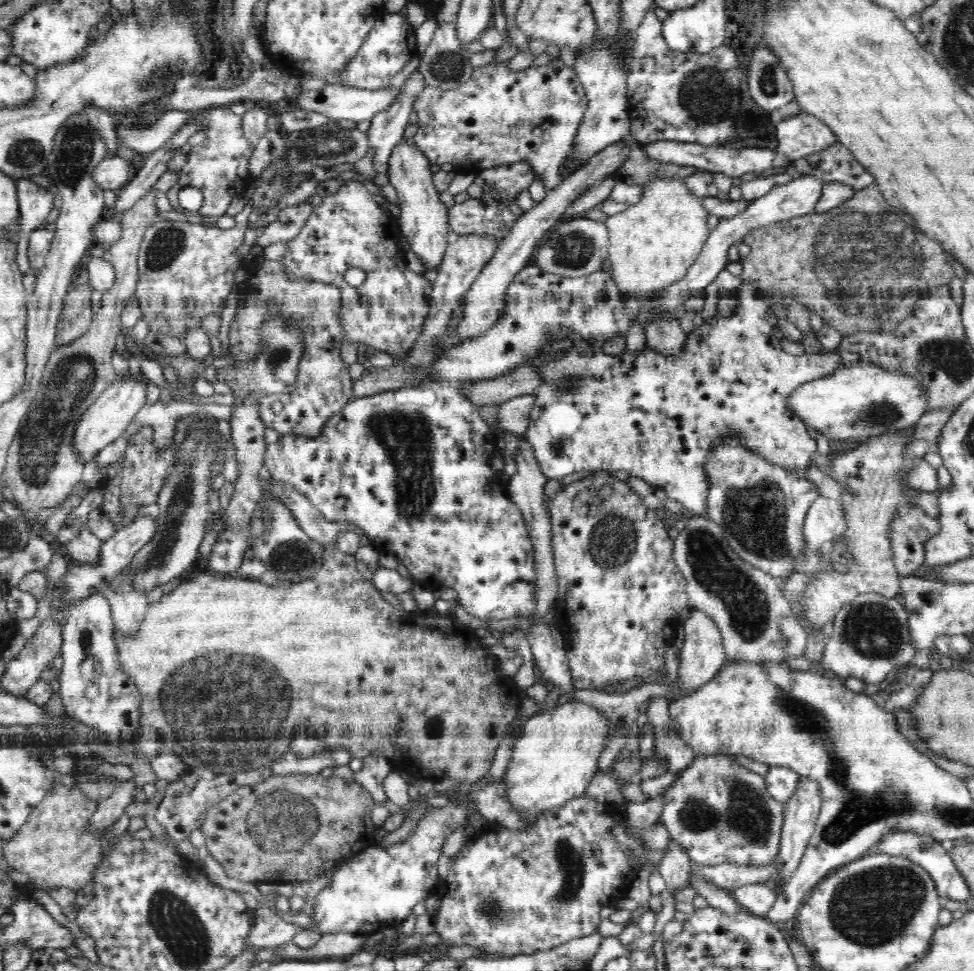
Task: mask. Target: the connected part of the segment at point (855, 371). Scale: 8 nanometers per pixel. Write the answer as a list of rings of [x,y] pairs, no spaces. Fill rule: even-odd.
[[[867,362],[841,366],[828,376],[805,382],[788,396],[788,409],[808,428],[830,440],[874,438],[889,431],[908,431],[928,412],[925,390],[912,376]]]

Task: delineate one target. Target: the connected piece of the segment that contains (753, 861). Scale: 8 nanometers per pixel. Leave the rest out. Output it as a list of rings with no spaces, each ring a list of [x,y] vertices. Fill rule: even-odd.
[[[700,754],[678,773],[676,782],[672,782],[672,786],[666,789],[660,822],[668,829],[671,840],[677,842],[696,865],[718,866],[722,863],[734,863],[766,866],[775,862],[780,850],[784,806],[784,803],[770,797],[765,776],[735,763],[726,754]]]

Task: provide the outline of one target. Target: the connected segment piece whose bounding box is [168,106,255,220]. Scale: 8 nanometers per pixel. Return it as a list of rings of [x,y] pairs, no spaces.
[[[229,106],[193,112],[192,119],[200,123],[200,130],[206,133],[207,139],[202,144],[192,146],[187,154],[187,163],[179,172],[179,181],[168,191],[169,200],[176,212],[186,213],[179,204],[177,194],[184,186],[194,186],[201,189],[204,198],[204,204],[197,214],[199,220],[207,216],[218,218],[226,214],[232,198],[243,198],[244,191],[251,185],[253,178],[248,172],[248,161],[255,146],[244,138],[242,113],[232,112]]]

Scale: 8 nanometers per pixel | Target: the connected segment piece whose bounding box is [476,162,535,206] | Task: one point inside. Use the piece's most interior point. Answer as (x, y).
(508, 180)

